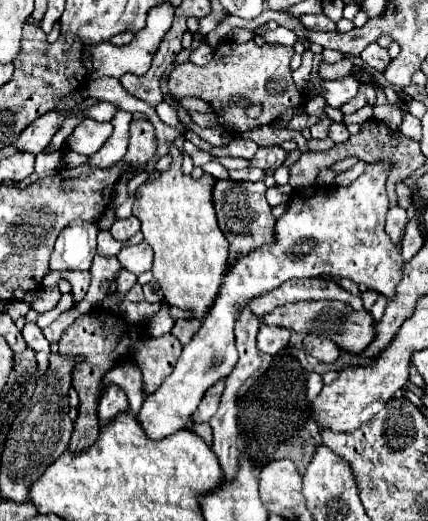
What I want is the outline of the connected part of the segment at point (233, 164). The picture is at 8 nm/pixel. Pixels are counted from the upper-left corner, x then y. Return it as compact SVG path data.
M217 157L217 160L228 170L239 170L249 166L249 161L243 158Z

